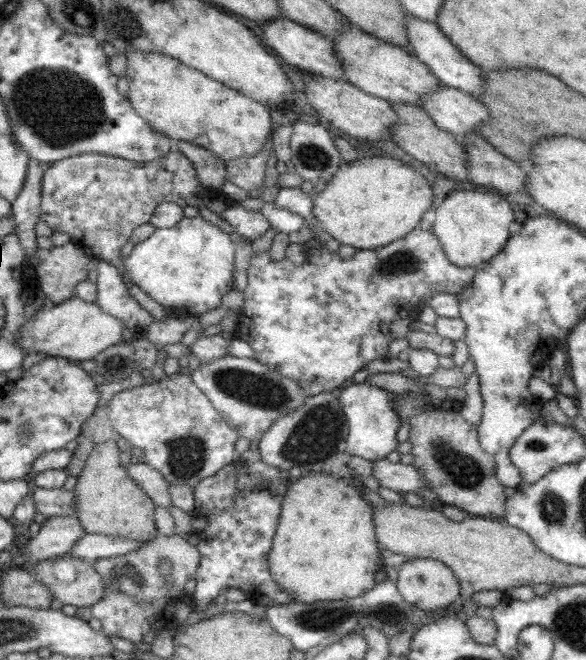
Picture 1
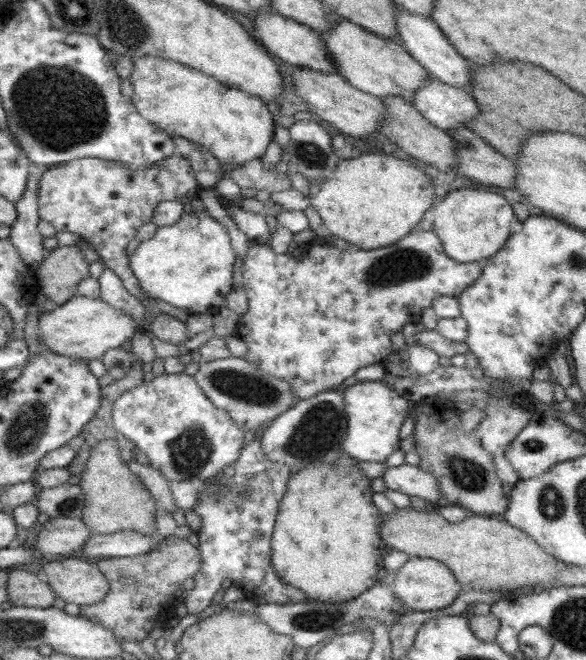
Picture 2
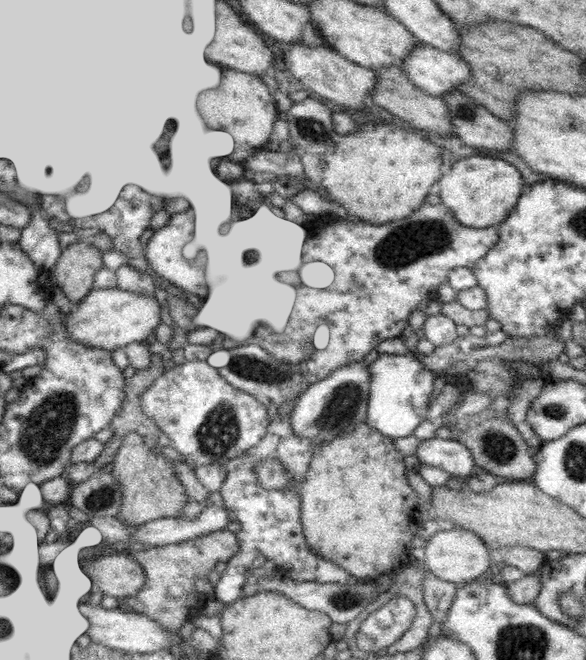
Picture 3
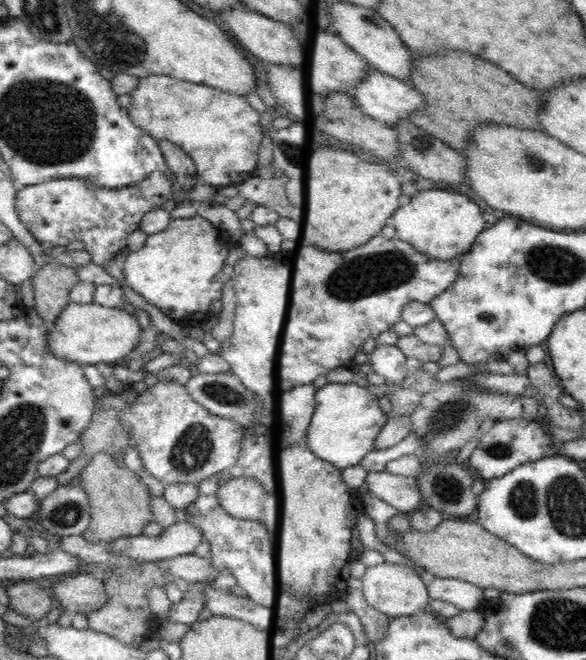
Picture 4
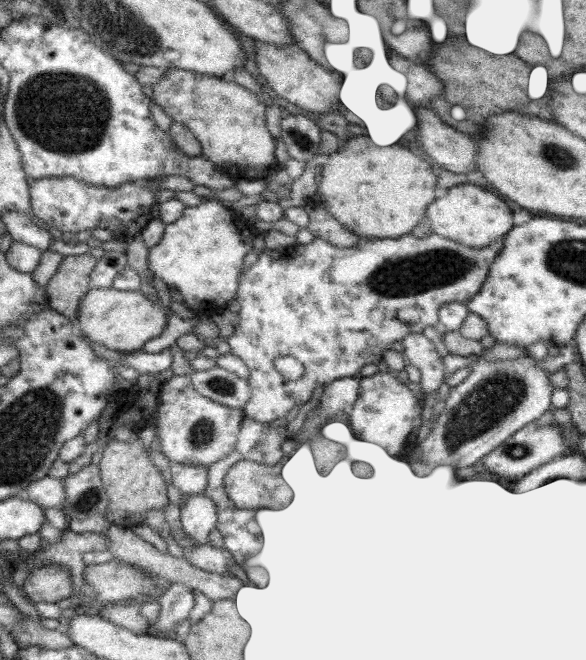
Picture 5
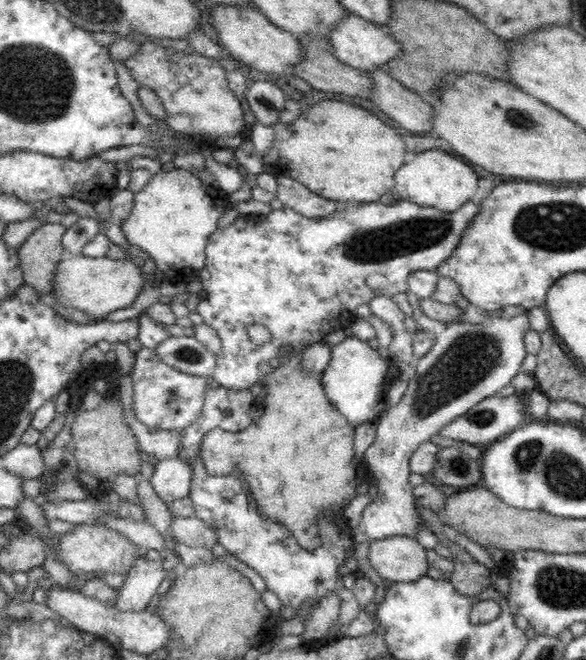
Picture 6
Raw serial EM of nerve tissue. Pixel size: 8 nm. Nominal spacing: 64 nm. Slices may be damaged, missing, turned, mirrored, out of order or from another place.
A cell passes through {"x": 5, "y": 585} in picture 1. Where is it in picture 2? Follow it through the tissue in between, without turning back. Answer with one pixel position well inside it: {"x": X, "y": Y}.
{"x": 25, "y": 588}

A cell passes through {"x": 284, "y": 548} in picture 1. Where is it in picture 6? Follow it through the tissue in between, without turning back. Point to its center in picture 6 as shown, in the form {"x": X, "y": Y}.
{"x": 299, "y": 458}

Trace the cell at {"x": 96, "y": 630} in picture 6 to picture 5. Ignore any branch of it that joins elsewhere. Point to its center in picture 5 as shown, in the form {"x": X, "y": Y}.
{"x": 168, "y": 659}

